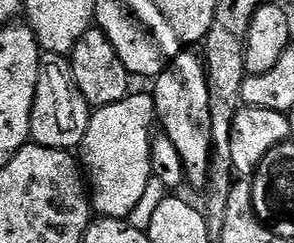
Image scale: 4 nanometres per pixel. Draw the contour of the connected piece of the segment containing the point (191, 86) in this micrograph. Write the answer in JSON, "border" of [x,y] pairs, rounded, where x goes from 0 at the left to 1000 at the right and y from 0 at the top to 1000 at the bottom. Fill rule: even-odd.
{"border":[[[680,214],[612,218],[517,337],[514,395],[534,444],[534,498],[558,560],[595,588],[622,650],[633,749],[650,765],[711,757],[711,691],[724,667],[718,588],[718,407],[704,391],[711,313],[697,305],[697,255]]]}

